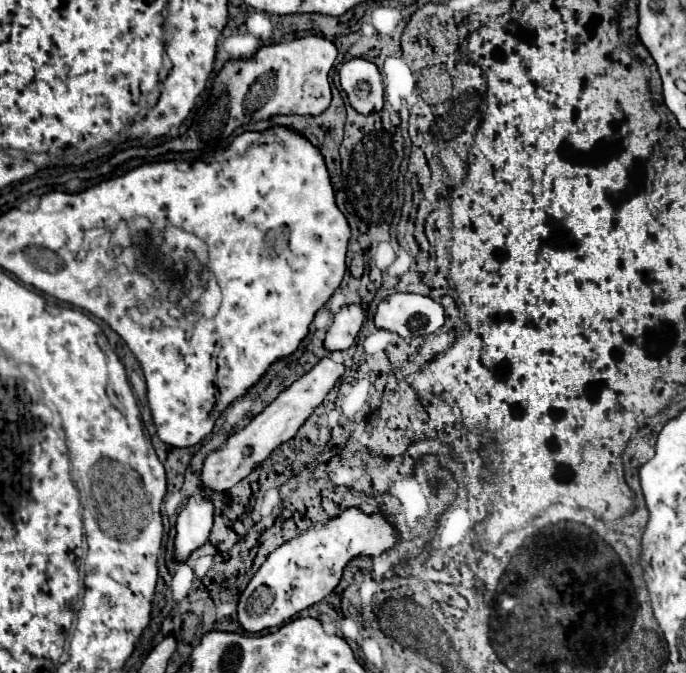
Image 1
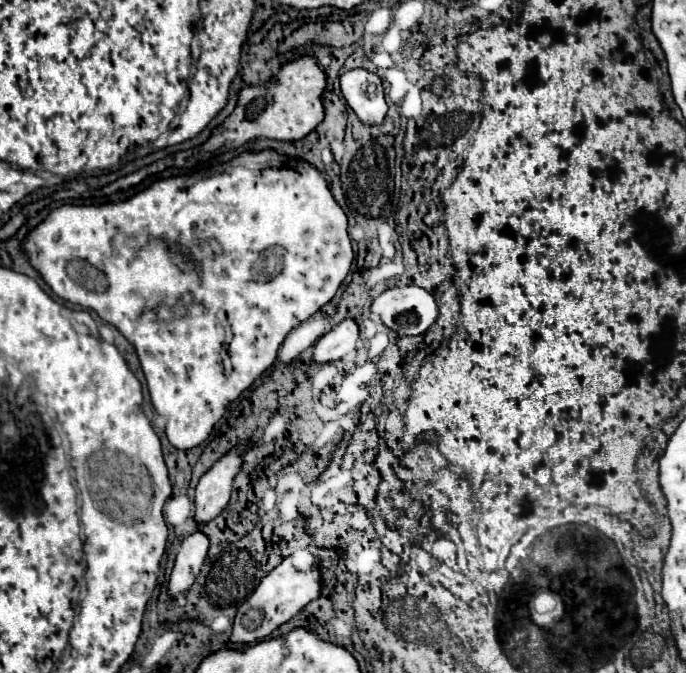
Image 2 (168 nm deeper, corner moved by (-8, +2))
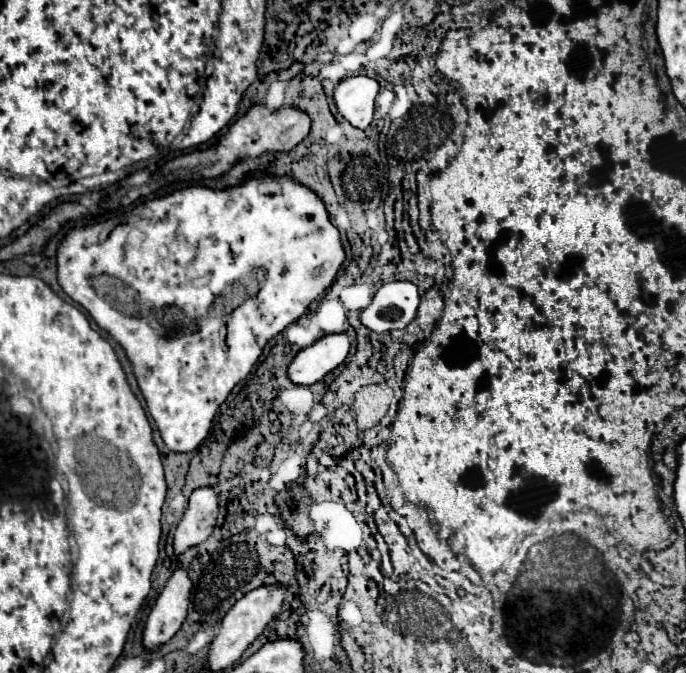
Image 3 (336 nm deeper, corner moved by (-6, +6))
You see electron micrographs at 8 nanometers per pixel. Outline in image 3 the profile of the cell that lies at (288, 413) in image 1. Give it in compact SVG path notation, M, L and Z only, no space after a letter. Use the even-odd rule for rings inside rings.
M214 486L196 488L190 496L190 504L188 510L184 512L184 518L180 520L174 532L176 554L204 542L212 534L216 518L218 518L218 490Z

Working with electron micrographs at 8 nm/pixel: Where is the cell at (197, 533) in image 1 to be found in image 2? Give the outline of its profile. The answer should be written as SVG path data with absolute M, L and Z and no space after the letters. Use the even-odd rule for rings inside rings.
M200 530L184 538L178 554L176 554L176 564L168 580L168 598L178 602L180 598L186 596L186 592L192 588L200 566L204 564L204 558L208 554L208 536L204 536Z

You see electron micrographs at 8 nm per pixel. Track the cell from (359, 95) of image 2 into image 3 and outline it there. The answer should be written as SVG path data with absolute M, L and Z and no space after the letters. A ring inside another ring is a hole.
M352 76L340 80L334 90L338 112L356 128L364 130L374 118L374 100L378 96L378 82L370 76Z

